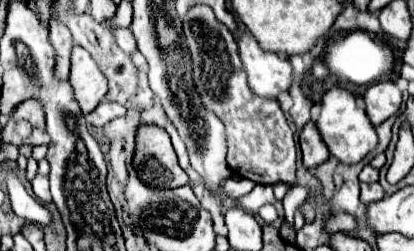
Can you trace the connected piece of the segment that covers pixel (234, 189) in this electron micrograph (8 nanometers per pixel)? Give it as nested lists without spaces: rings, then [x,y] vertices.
[[[226,179],[224,183],[222,183],[222,189],[224,189],[224,193],[228,195],[228,197],[232,197],[232,199],[240,199],[242,195],[246,195],[246,193],[250,193],[252,189],[254,189],[254,183],[250,183],[248,179],[240,179],[240,181],[236,181],[236,179]]]

